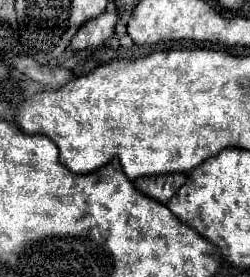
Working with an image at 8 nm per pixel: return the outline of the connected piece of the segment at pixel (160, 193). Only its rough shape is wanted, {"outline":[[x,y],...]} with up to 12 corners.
{"outline":[[184,173],[138,177],[134,185],[166,203],[186,183]]}

